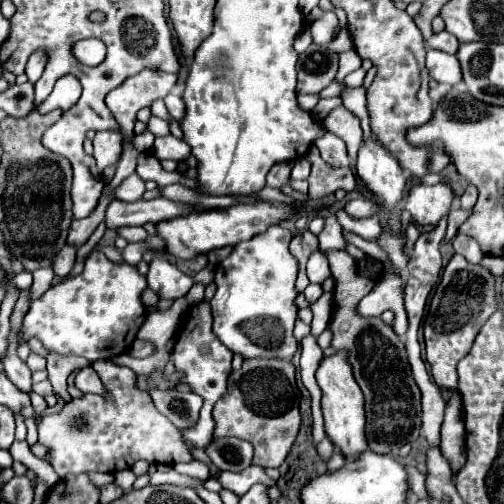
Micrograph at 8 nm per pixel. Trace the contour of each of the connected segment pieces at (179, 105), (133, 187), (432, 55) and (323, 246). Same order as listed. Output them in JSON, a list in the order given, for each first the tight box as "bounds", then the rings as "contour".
[{"bounds":[164,94,186,122],"contour":[[[168,94],[168,96],[164,98],[164,104],[166,104],[170,116],[172,116],[176,122],[182,122],[182,118],[184,118],[184,114],[186,114],[186,106],[184,106],[182,98],[176,96],[176,94]]]},{"bounds":[116,174,144,202],"contour":[[[136,174],[128,176],[128,180],[124,180],[124,184],[120,184],[120,188],[116,190],[116,198],[118,200],[126,200],[126,202],[134,202],[140,200],[144,194],[144,180]]]},{"bounds":[426,50,462,86],"contour":[[[428,50],[426,68],[436,82],[444,82],[448,86],[462,82],[458,58],[452,56],[452,54],[446,54],[446,52],[440,52],[440,50]]]},{"bounds":[318,216,345,250],"contour":[[[328,216],[326,218],[326,226],[318,234],[318,238],[320,238],[320,250],[330,250],[331,248],[337,250],[344,249],[345,240],[336,216]]]}]

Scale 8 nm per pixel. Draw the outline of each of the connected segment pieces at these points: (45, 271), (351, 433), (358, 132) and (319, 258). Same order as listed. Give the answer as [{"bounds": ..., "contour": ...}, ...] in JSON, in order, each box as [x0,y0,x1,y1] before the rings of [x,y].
[{"bounds":[32,266,54,300],"contour":[[[46,266],[46,268],[38,268],[32,272],[34,276],[34,282],[32,282],[32,300],[36,300],[36,296],[40,296],[54,280],[54,272],[52,272],[52,266]]]},{"bounds":[318,350,368,458],"contour":[[[338,350],[332,356],[322,358],[318,368],[318,386],[322,390],[322,412],[324,412],[324,428],[326,436],[334,442],[334,446],[346,456],[354,458],[368,448],[364,440],[364,396],[360,386],[354,380],[352,366],[348,362],[348,352]]]},{"bounds":[324,110,362,164],"contour":[[[332,110],[326,118],[324,118],[324,128],[330,130],[332,134],[340,136],[346,142],[348,148],[348,158],[354,164],[356,154],[362,146],[362,128],[360,128],[360,120],[348,112],[348,110]]]},{"bounds":[306,252,330,284],"contour":[[[316,252],[310,256],[310,260],[306,264],[306,274],[308,274],[310,282],[318,282],[318,284],[322,284],[330,276],[330,268],[328,268],[324,252]]]}]

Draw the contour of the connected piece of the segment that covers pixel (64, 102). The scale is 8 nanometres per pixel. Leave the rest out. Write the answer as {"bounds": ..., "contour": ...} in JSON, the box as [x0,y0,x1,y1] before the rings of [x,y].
{"bounds":[38,74,82,114],"contour":[[[66,74],[66,76],[58,78],[52,94],[38,106],[38,110],[42,114],[48,114],[50,110],[56,110],[56,108],[66,112],[66,110],[70,110],[78,102],[80,94],[82,94],[82,88],[80,88],[78,78]]]}

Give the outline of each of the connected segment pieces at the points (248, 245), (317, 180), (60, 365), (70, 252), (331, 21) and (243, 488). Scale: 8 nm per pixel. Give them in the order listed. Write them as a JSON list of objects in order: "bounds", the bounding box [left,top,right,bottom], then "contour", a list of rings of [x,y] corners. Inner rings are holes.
[{"bounds":[210,226,298,360],"contour":[[[270,226],[266,232],[240,242],[232,252],[216,264],[216,294],[210,300],[214,334],[226,348],[244,358],[282,358],[292,360],[298,344],[292,336],[296,322],[294,290],[298,260],[288,252],[292,232],[282,226]]]},{"bounds":[308,148,358,200],"contour":[[[310,148],[308,158],[316,162],[316,166],[312,168],[312,174],[308,178],[308,196],[310,200],[322,200],[328,194],[334,194],[336,190],[346,190],[352,192],[358,184],[354,172],[350,168],[328,168],[322,160],[320,154],[316,152],[316,148]]]},{"bounds":[48,354,90,402],"contour":[[[48,354],[48,380],[54,388],[54,394],[58,394],[64,402],[72,400],[72,396],[66,390],[66,378],[70,376],[70,372],[88,366],[90,362],[80,358],[80,356],[56,356],[56,354]]]},{"bounds":[54,244,78,278],"contour":[[[66,244],[66,246],[58,252],[56,262],[54,262],[54,272],[56,272],[56,276],[66,278],[66,276],[70,274],[70,270],[72,270],[74,264],[76,264],[76,252],[78,252],[78,246],[70,246],[70,244]]]},{"bounds":[310,12,340,44],"contour":[[[326,12],[322,18],[318,18],[310,26],[310,30],[312,30],[312,38],[316,44],[328,44],[336,36],[336,32],[340,30],[340,22],[334,12]]]},{"bounds":[216,466,274,496],"contour":[[[250,466],[250,468],[244,468],[242,472],[218,470],[218,478],[216,480],[222,484],[222,488],[232,490],[238,496],[246,494],[254,484],[266,484],[266,486],[274,484],[274,480],[270,480],[264,474],[264,468],[260,468],[260,466]]]}]

